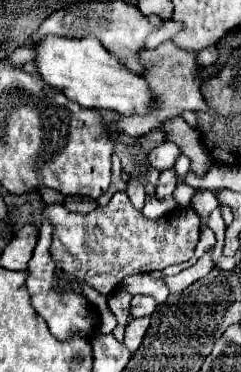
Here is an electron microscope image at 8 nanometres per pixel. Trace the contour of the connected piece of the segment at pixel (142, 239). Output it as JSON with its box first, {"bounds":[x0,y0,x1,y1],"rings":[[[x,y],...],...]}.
{"bounds":[44,192,200,296],"rings":[[[116,192],[108,206],[104,208],[98,206],[96,210],[88,214],[76,214],[76,212],[70,212],[62,204],[52,204],[44,208],[44,216],[48,216],[54,226],[50,250],[52,250],[52,260],[56,262],[58,270],[84,280],[86,284],[90,284],[104,296],[114,292],[120,286],[120,282],[130,274],[148,274],[152,270],[164,270],[166,266],[190,260],[194,256],[194,248],[198,244],[198,234],[200,234],[200,218],[196,216],[192,208],[180,208],[176,212],[170,212],[170,216],[148,220],[144,218],[142,210],[136,210],[132,206],[126,192]]]}

